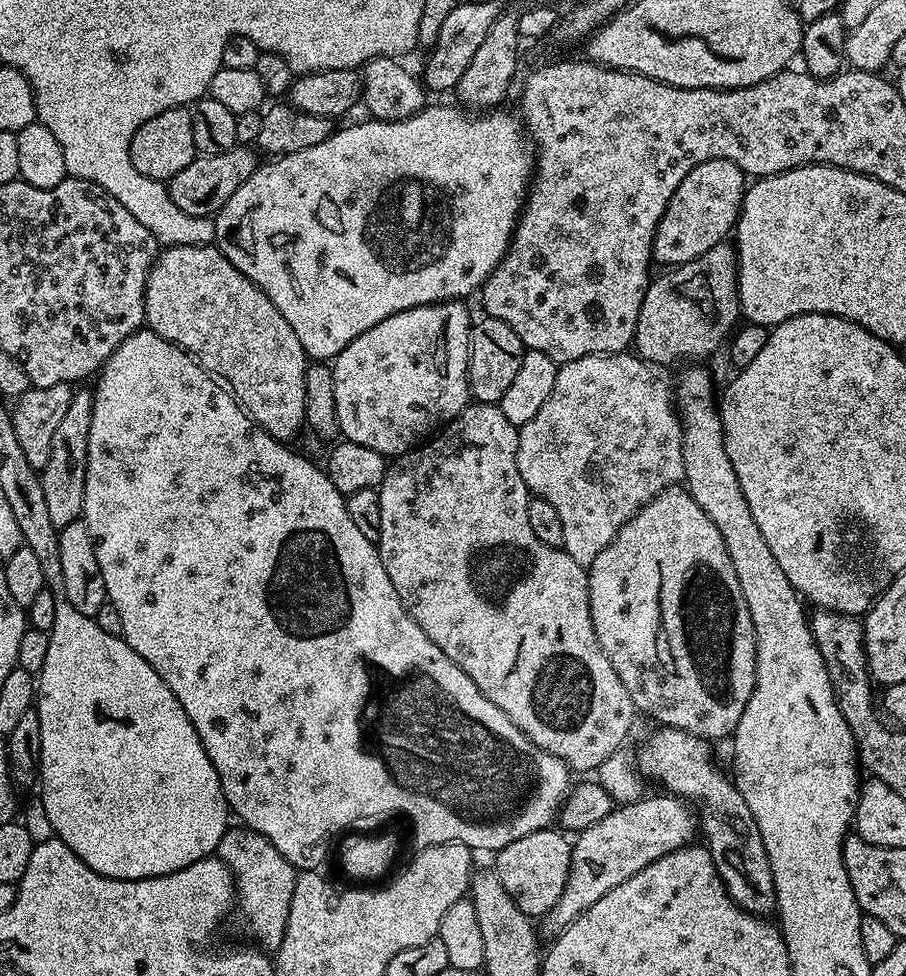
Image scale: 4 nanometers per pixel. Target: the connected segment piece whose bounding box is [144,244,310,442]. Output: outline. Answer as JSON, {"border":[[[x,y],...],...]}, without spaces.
{"border":[[[212,244],[165,247],[152,263],[148,281],[144,284],[144,323],[147,331],[174,342],[191,354],[206,371],[227,382],[245,412],[276,440],[292,442],[300,428],[305,427],[304,379],[310,357],[302,350],[298,334],[290,330],[290,322],[278,314],[278,306],[274,306],[272,297],[242,275],[219,248]]]}

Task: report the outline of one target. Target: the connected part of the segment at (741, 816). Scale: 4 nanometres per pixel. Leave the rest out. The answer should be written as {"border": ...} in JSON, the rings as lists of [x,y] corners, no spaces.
{"border":[[[660,726],[655,730],[657,732],[634,754],[634,763],[641,777],[661,784],[667,795],[678,796],[695,805],[698,828],[702,840],[703,836],[705,840],[703,843],[730,898],[739,908],[767,917],[768,911],[771,913],[776,906],[774,878],[766,858],[766,846],[762,846],[762,834],[758,834],[758,822],[754,822],[754,814],[750,814],[746,798],[738,794],[729,773],[716,765],[712,757],[713,745],[709,741],[677,728]]]}

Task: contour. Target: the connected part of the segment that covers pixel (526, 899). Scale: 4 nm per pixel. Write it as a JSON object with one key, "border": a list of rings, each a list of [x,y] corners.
{"border":[[[549,826],[534,830],[534,834],[526,834],[526,838],[518,838],[495,853],[494,871],[502,886],[506,886],[506,894],[518,902],[518,910],[522,910],[522,914],[533,918],[547,917],[558,898],[562,898],[562,890],[570,874],[572,845],[573,841],[563,831]]]}

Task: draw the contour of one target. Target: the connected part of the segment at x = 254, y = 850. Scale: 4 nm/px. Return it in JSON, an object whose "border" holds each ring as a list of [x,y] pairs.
{"border":[[[243,826],[229,827],[220,843],[218,856],[232,871],[238,912],[240,908],[253,938],[257,940],[253,941],[264,950],[279,948],[286,930],[286,918],[290,914],[290,898],[294,898],[297,868],[282,858],[265,836]]]}

